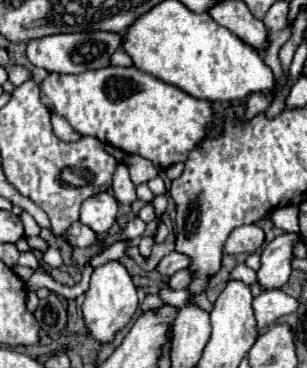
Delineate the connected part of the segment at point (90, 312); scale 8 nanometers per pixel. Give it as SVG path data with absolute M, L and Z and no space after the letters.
M116 260L96 266L92 272L92 278L90 278L90 288L86 292L86 300L82 304L84 322L86 322L86 328L90 330L90 334L100 344L112 342L116 332L122 330L130 322L136 308L138 308L138 294L136 294L136 286L132 284L132 278L130 278L126 266Z

